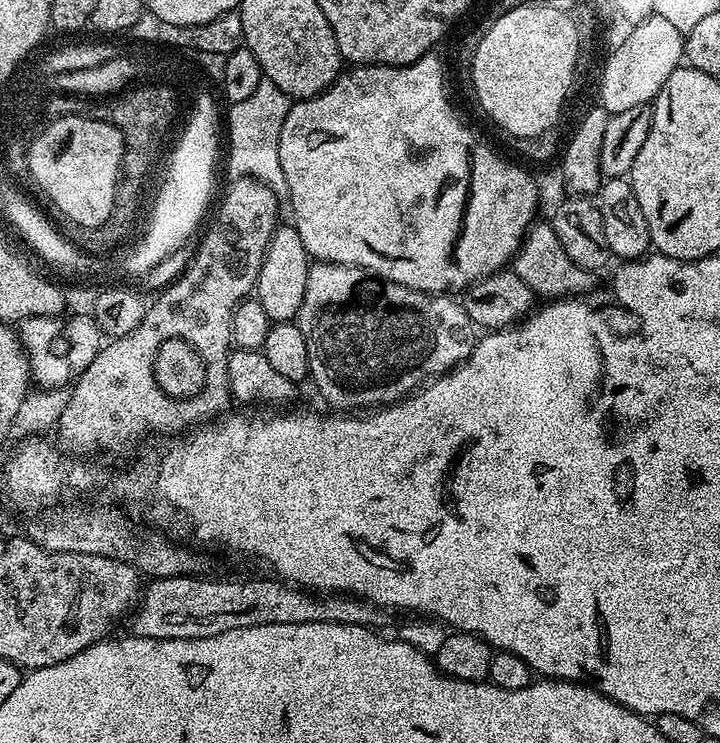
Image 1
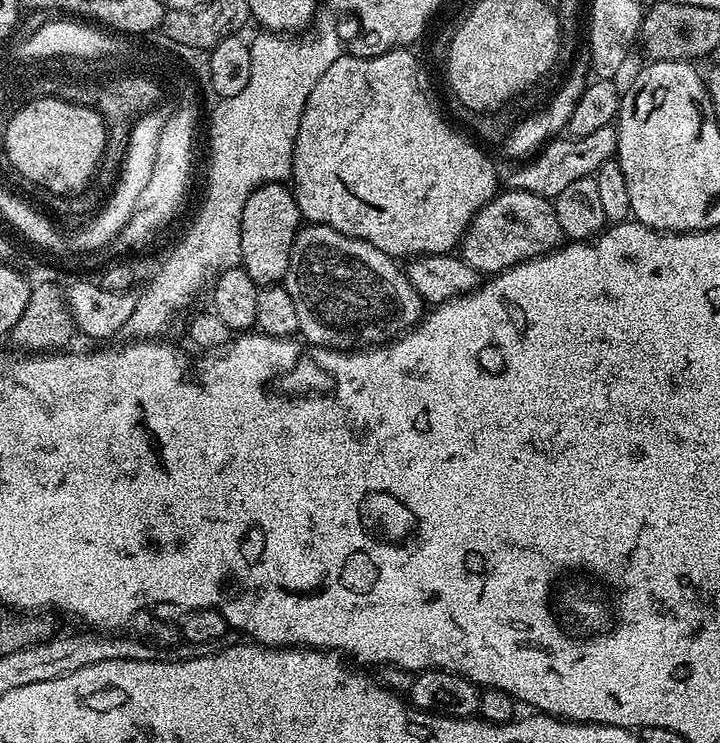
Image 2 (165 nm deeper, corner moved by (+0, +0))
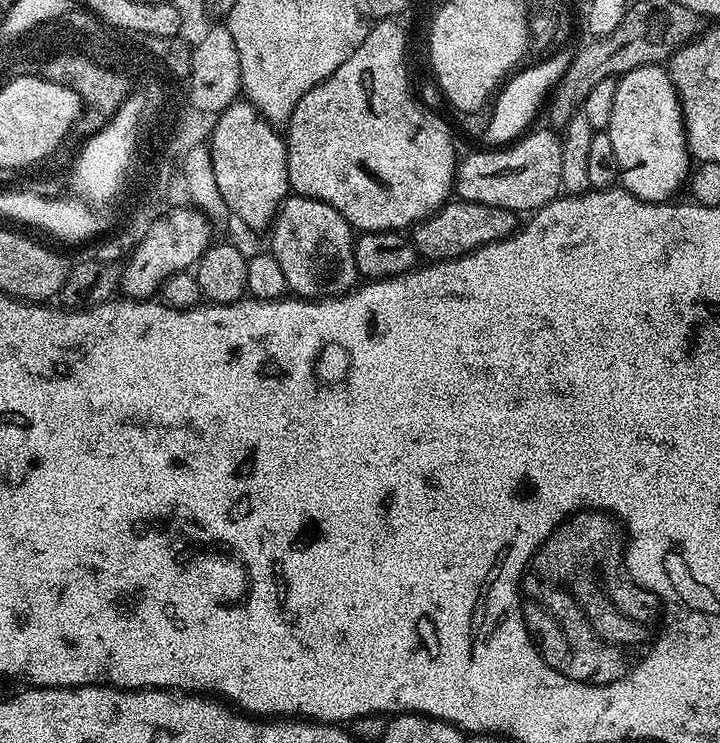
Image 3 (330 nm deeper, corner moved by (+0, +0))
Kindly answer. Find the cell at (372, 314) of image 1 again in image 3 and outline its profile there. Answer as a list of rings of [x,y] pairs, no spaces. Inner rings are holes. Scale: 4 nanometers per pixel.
[[[289,194],[280,201],[280,209],[276,211],[276,219],[270,225],[272,245],[270,251],[278,266],[282,266],[282,274],[286,274],[288,292],[300,298],[327,298],[341,295],[358,284],[358,273],[354,262],[354,229],[352,225],[330,206],[321,200],[309,196]]]

